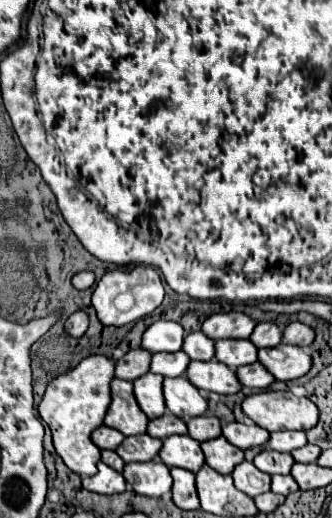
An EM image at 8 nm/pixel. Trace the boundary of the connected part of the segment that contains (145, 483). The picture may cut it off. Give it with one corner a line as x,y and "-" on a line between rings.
143,461
143,463
127,463
123,469
123,477
127,479
129,487
147,497
161,497
171,489
171,473
169,467
159,461

